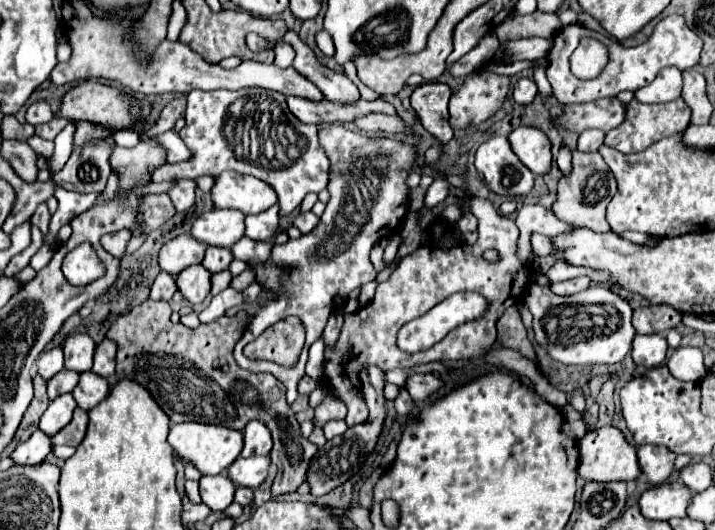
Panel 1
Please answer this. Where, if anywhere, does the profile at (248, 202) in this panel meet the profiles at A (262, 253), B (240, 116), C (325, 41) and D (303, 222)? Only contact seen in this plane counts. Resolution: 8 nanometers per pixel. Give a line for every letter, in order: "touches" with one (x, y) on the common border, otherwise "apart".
A: apart
B: touches (256, 178)
C: apart
D: apart

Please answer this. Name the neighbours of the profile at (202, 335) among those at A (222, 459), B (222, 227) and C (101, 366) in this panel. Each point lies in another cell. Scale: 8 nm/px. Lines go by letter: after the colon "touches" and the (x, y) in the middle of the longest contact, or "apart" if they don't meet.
A: touches (208, 423)
B: apart
C: touches (115, 354)

